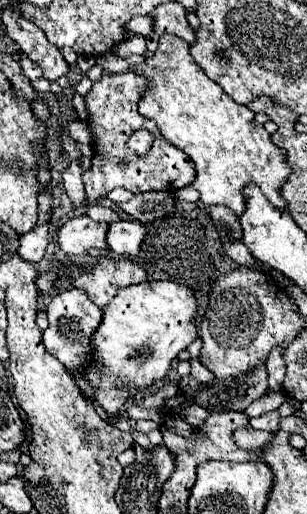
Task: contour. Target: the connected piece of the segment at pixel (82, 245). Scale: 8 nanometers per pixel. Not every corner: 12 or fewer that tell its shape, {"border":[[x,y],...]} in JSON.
{"border":[[84,215],[58,229],[58,245],[68,255],[106,249],[108,225]]}

